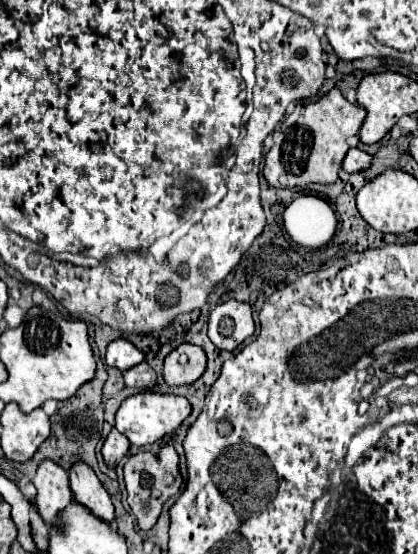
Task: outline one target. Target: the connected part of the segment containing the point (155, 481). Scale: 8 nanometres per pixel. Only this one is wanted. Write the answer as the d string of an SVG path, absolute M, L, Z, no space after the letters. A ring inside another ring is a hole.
M166 445L160 449L160 453L154 457L152 453L140 451L136 455L132 455L126 465L124 465L124 483L126 483L126 491L128 491L128 505L140 525L140 529L148 531L154 527L154 523L160 517L162 505L174 495L178 493L180 485L182 485L182 475L178 471L178 453L174 451L174 447ZM164 475L172 475L174 483L172 485L164 485Z

